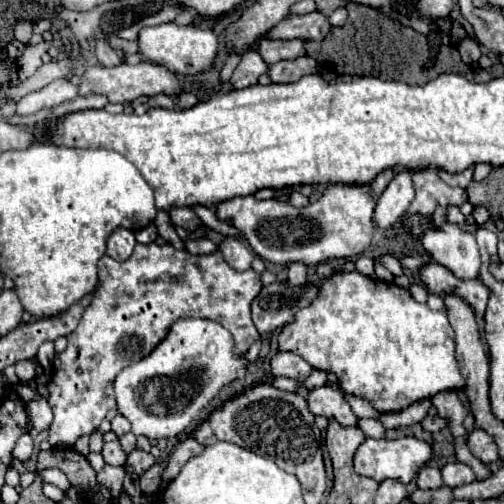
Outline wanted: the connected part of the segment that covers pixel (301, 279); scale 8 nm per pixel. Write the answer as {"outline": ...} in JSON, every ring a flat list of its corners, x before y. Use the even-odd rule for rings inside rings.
{"outline":[[292,264,288,268,288,286,302,286,306,282,306,270,304,264]]}

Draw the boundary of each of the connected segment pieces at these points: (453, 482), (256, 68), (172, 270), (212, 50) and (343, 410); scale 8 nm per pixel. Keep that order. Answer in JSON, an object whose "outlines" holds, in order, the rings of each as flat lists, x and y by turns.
{"outlines":[[[454,462,454,464,446,464,446,466,442,468,442,480,444,480,444,486,456,488,456,486,474,482,476,476,474,476,474,472,472,472,466,464]],[[244,54,240,58,240,64,236,66,232,78,230,78,230,84,236,90,240,90,240,88,256,84,260,74,266,74,266,72,268,72,268,66,260,54]],[[156,242,150,244,136,244,134,252,128,260,120,262,114,258,108,258,106,254,98,262,98,290,94,292,94,298,86,312,82,314,78,328,66,336,68,346,62,350,52,364,52,380,48,384,48,402,54,410,54,422,50,426,50,438,48,442,52,446,58,444,74,444,82,434,92,434,98,430,100,422,106,418,106,414,116,408,114,398,114,378,120,374,120,370,128,368,130,362,138,362,140,358,148,356,158,342,166,336,172,322,184,316,192,318,210,318,222,326,226,326,236,342,236,352,244,354,248,352,250,344,260,338,252,318,250,318,250,304,256,298,256,294,262,290,258,272,254,270,232,270,220,252,210,256,194,256,188,250,176,250,172,244,158,246]],[[166,22,160,26,148,26,138,32,138,52,142,60,150,60,156,64,164,64,170,70,184,74,184,76,194,76,200,72,206,72,216,58,218,52,218,38,212,30,200,30,198,26,176,26,174,22]],[[318,386,316,390,308,390,308,408,316,416,336,418,342,426,354,426,358,418,352,414,344,396,328,386]]]}

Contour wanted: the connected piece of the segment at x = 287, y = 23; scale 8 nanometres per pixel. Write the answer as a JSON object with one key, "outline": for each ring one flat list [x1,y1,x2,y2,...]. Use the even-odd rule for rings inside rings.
{"outline":[[320,12,306,16,288,16,268,32,268,38,302,38,302,40,324,40,332,30,328,18]]}

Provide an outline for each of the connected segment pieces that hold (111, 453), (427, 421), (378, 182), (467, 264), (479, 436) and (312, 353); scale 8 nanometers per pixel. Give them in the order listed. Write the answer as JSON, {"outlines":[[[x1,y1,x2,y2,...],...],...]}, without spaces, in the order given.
{"outlines":[[[106,442,106,444,104,444,104,450,102,450,102,456,104,456,104,462,106,462,106,464,124,466,124,462,126,462,126,454,124,454,124,450,120,448,118,442]],[[424,416,424,420,420,424,428,432,438,432,438,430,442,430,446,426,446,420,440,418,440,416]],[[388,168,388,170,384,170,384,172,380,172,380,174,376,176,374,186,372,186,372,194,374,194,374,198,376,198,378,194,384,192,384,188,386,188,388,182,394,178,394,174,396,174,396,170,394,170,394,168]],[[436,208,432,220,440,230,428,230,422,236,426,252,438,264,452,270,456,278,480,278,480,252,474,234,462,232,456,224,448,224,446,208]],[[476,428,476,430,470,432,470,436,468,436,468,448,484,464,492,464,492,462,498,460,498,446,496,446,496,442,492,440,492,436,488,436,480,428]],[[360,272,332,274,332,278,324,280,320,284,320,298,300,310,296,322,280,330,278,344,280,350,300,354,312,368,336,374,338,384,348,394,366,398,378,412,400,412,412,402,464,386,464,378,454,360,454,330,446,310,434,312,426,304,418,304,406,288,394,282,372,280]]]}

